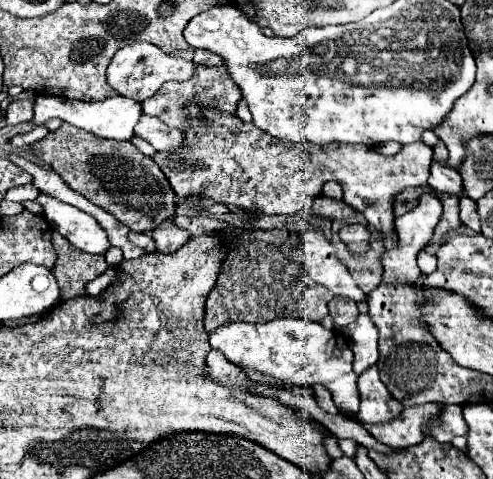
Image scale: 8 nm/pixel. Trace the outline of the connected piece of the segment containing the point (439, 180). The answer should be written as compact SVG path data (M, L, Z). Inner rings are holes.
M437 161L431 163L431 175L429 175L429 187L433 187L439 193L453 193L457 197L463 195L463 181L461 175L455 169L449 169Z

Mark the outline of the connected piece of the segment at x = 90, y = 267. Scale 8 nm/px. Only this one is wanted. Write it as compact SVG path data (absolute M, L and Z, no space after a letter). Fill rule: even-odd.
M53 233L53 247L57 249L57 261L53 275L61 289L61 301L85 295L85 283L101 275L109 265L105 257L81 253L81 249L69 245L61 233Z

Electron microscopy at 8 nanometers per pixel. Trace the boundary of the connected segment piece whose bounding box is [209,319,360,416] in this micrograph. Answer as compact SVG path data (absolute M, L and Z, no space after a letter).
M275 319L269 323L257 323L257 325L229 323L219 327L215 333L211 333L209 343L211 343L211 349L223 353L231 363L245 369L257 369L259 373L273 377L275 381L283 381L287 385L307 385L307 387L325 385L336 399L340 414L344 416L354 416L359 411L358 376L353 371L353 351L349 349L345 335L341 335L339 331L329 331L309 319Z

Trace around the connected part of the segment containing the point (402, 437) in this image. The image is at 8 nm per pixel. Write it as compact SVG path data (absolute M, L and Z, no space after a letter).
M425 403L405 407L401 415L385 425L367 425L365 429L381 443L389 447L407 449L429 437L431 425L441 421L441 411L445 403Z

